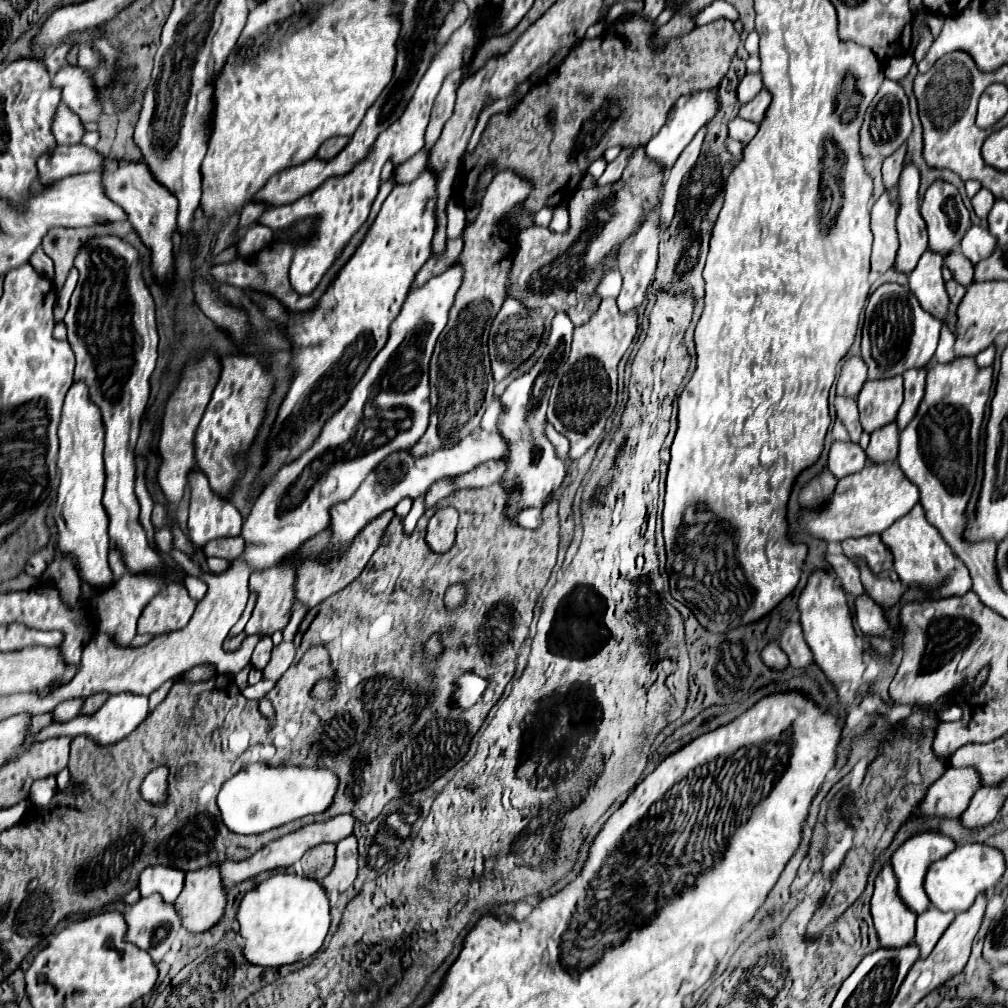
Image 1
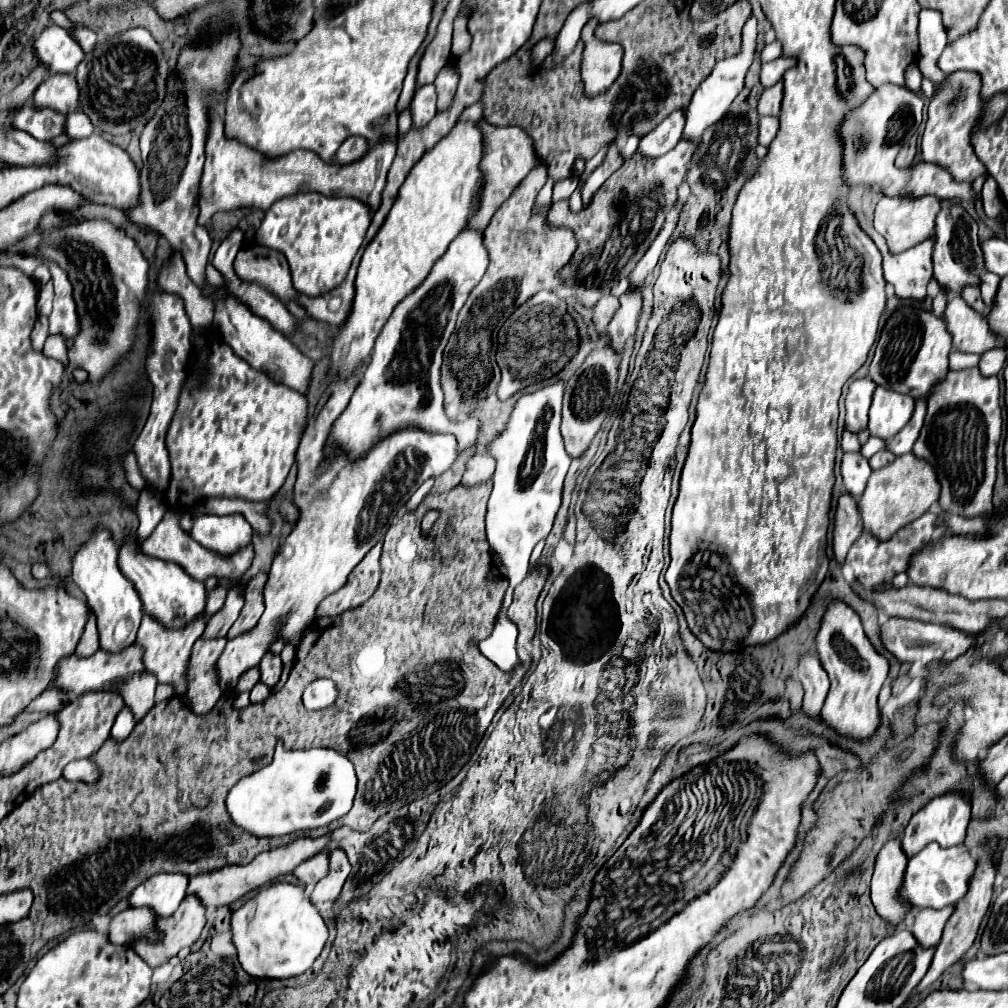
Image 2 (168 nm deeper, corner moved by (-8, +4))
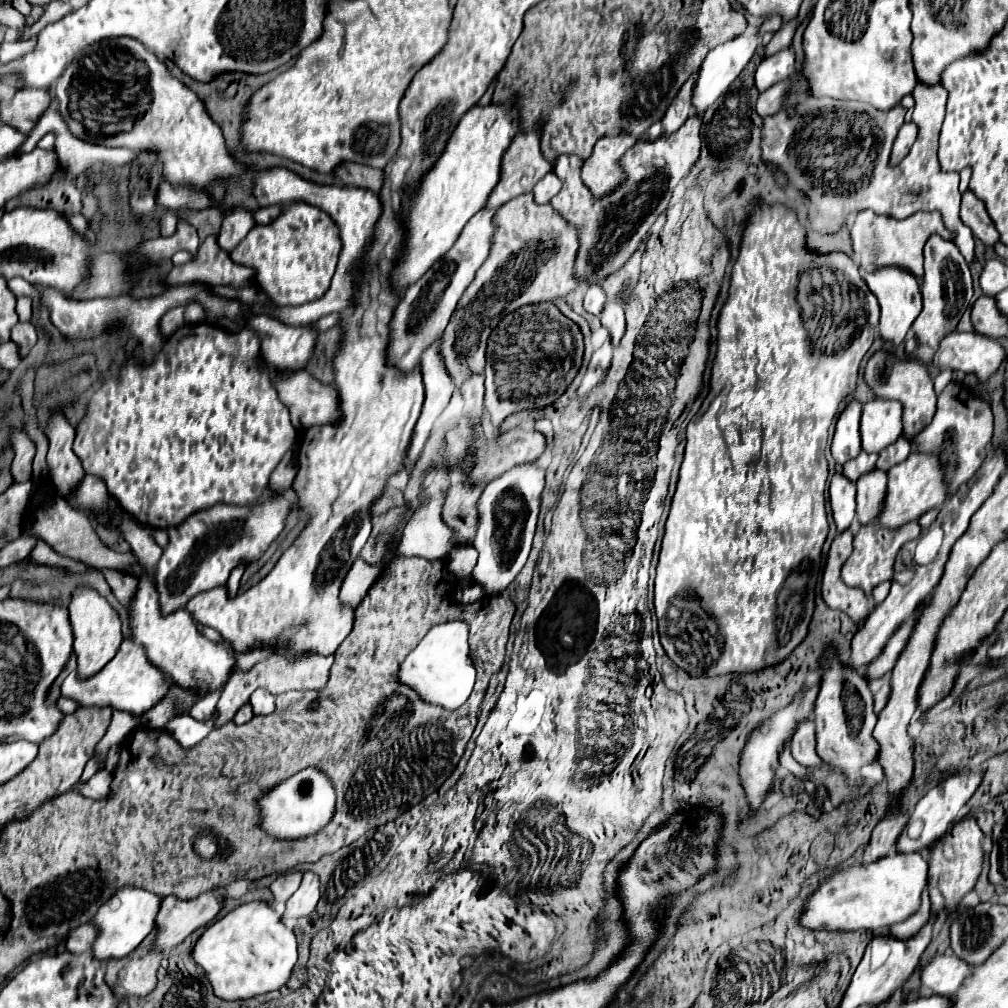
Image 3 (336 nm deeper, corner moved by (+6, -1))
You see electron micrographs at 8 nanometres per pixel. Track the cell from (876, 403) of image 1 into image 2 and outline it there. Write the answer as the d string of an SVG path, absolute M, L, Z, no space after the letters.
M876 387L870 407L868 431L870 435L886 441L906 427L912 413L914 413L912 397L902 393L892 393L892 389Z

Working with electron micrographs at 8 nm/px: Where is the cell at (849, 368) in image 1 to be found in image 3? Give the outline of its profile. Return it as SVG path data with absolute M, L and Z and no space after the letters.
M850 400L836 422L836 432L832 440L832 456L836 464L848 462L850 458L856 458L860 452L860 432L858 432L860 410L862 404L858 400Z

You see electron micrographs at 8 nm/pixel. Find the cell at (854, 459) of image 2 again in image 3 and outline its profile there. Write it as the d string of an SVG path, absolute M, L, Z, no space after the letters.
M842 472L834 474L830 480L830 506L838 532L846 530L856 512L856 486Z

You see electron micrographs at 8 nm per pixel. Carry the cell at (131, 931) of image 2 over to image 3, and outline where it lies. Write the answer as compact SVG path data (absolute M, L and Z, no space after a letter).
M90 922L86 926L80 926L76 930L72 930L68 934L68 940L66 940L66 950L74 952L74 954L82 954L82 952L88 952L92 948L92 942L94 938L98 936L98 928Z

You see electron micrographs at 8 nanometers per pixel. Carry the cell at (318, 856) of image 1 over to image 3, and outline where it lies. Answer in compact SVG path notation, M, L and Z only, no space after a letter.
M282 872L272 884L270 890L273 894L273 907L276 911L284 912L286 900L298 890L302 882L302 872Z

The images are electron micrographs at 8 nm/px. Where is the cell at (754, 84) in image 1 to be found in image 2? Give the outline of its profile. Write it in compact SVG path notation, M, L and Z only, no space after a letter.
M778 57L776 61L770 61L770 63L762 63L762 75L760 75L760 81L764 87L772 87L776 85L784 73L796 65L796 57Z

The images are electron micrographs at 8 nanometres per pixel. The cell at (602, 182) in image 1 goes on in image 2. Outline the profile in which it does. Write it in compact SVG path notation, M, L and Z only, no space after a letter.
M684 111L672 113L652 133L642 137L638 151L648 155L648 157L658 157L658 155L668 153L680 141L680 137L682 137L682 129L684 129L684 115L682 113Z

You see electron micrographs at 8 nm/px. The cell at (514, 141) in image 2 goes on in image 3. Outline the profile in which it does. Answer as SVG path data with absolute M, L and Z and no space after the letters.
M516 134L502 156L502 176L492 190L486 208L500 208L504 202L530 192L536 180L548 172L548 162L540 152L540 134Z

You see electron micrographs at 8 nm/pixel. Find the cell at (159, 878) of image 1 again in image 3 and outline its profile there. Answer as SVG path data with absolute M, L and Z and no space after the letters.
M126 886L118 890L94 916L94 924L98 926L98 938L92 946L92 952L98 960L108 960L108 958L122 958L130 954L144 938L146 934L154 928L154 918L158 916L158 906L162 898L158 894L150 894L148 890Z

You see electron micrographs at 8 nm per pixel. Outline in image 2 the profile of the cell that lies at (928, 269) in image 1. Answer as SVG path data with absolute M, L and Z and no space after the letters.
M954 297L946 305L946 327L952 335L952 349L962 353L986 353L1002 347L1000 337L988 327L986 315L970 309L962 297Z

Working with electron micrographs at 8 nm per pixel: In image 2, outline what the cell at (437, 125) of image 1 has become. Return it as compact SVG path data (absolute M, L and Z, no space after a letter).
M450 61L440 69L434 85L436 85L436 95L438 95L438 109L446 109L452 103L452 97L458 85L458 77Z

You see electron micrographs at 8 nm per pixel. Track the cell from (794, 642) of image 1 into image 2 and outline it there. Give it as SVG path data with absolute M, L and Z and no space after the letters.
M804 655L796 669L796 677L804 687L802 713L810 719L818 719L830 687L828 675L820 665L820 659L816 655Z

